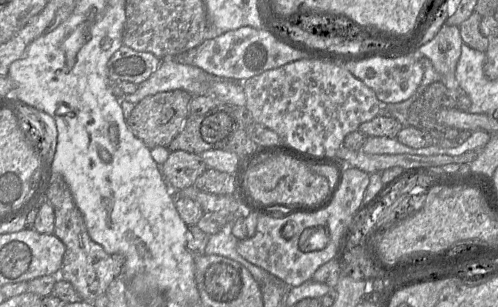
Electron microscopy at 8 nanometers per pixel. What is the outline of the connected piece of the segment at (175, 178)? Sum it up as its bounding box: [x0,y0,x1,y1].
[161,150,207,191]

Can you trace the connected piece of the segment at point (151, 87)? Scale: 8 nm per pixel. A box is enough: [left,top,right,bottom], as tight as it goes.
[125,59,216,105]

